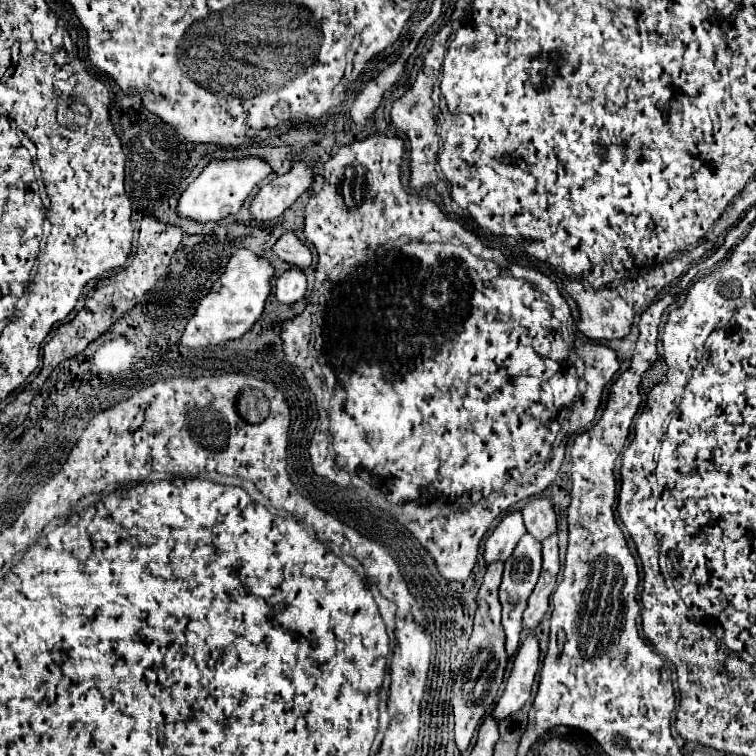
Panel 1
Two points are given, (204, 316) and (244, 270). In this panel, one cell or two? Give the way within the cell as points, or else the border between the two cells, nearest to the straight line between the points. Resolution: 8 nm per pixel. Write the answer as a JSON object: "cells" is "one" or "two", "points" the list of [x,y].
{"cells":"one","points":[[228,303]]}

